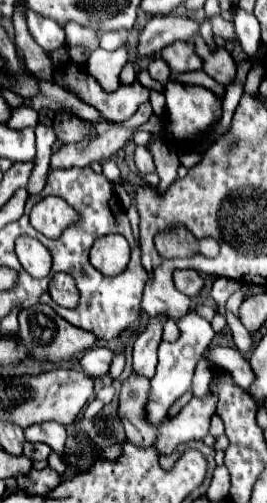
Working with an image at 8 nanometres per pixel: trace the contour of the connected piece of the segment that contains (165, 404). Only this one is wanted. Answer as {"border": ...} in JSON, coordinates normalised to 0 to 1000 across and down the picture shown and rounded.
{"border":[[[700,622],[700,630],[678,630],[663,638],[670,654],[678,654],[678,670],[655,682],[603,682],[596,686],[596,726],[588,726],[588,742],[566,753],[566,793],[551,805],[551,833],[566,837],[566,845],[603,845],[633,809],[715,769],[715,753],[723,753],[723,738],[738,718],[753,714],[753,706],[768,702],[768,694],[783,690],[805,658],[790,650],[790,642],[760,630],[745,630],[738,622]]]}

